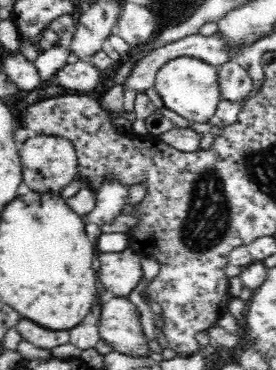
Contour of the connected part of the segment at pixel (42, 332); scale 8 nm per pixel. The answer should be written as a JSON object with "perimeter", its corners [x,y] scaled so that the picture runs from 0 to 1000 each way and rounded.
{"perimeter":[[[98,857],[58,876],[62,895],[112,930],[149,943],[188,943],[250,930],[257,892],[185,892]]]}

